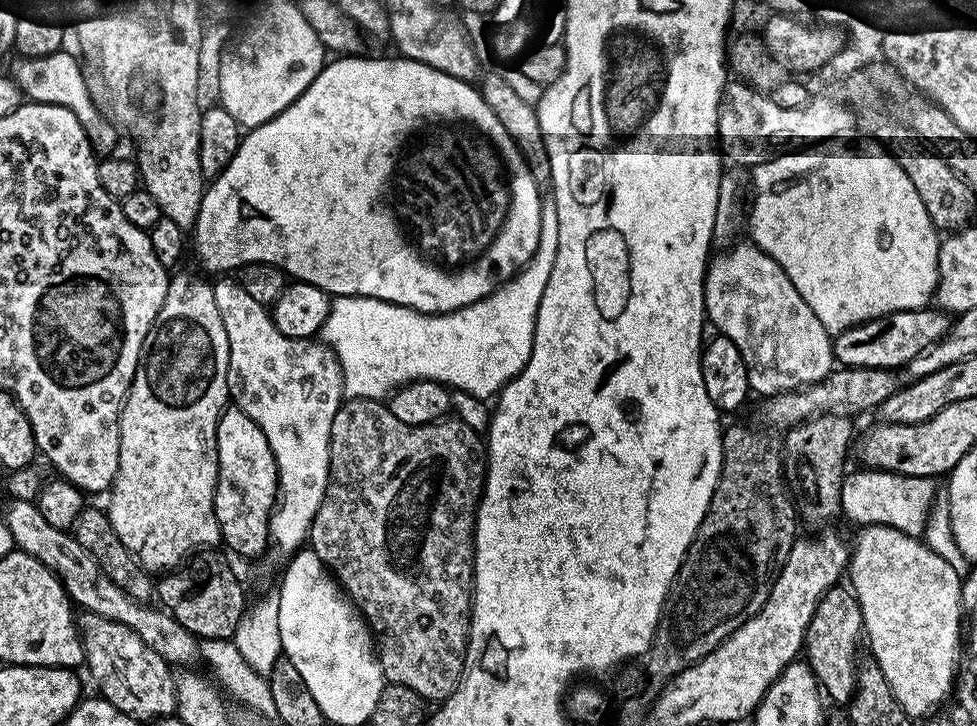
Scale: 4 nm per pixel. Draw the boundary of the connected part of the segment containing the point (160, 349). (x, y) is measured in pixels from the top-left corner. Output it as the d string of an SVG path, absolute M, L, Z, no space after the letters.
M177 271L168 281L166 298L162 310L154 318L146 338L142 342L140 361L124 400L124 407L120 409L120 449L118 450L118 470L112 479L112 487L107 493L106 511L110 518L110 526L118 534L119 541L135 558L137 563L152 574L163 574L171 569L179 568L197 550L207 549L221 543L218 518L214 514L214 490L218 482L218 450L216 449L216 431L218 418L225 408L229 407L228 395L228 355L230 346L226 342L226 326L222 326L222 314L218 314L218 302L214 302L214 287L203 280L205 277L191 276L188 272Z

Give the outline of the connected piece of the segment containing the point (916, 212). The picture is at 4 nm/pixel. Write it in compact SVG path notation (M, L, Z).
M820 142L815 146L804 146L799 150L789 150L779 156L775 156L773 160L767 160L761 164L755 165L751 169L752 172L752 209L748 212L748 232L752 243L756 244L763 252L768 254L770 258L774 258L774 262L778 262L778 266L782 266L786 270L786 274L792 278L794 286L802 294L802 298L808 301L811 308L816 309L816 313L824 321L824 329L829 334L844 332L848 328L853 328L856 324L861 324L867 320L873 320L879 316L885 316L891 312L905 312L906 310L914 310L915 308L927 308L930 301L936 295L936 283L940 280L940 271L938 270L938 254L940 253L941 233L935 224L932 223L930 214L926 214L926 206L922 206L922 198L918 198L918 190L914 190L914 182L910 182L910 178L906 174L906 170L902 170L902 166L898 166L898 162L888 153L887 147L883 144L875 142L864 142L868 144L840 144L844 142Z

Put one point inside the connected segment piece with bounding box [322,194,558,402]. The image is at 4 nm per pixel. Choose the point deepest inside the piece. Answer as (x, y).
(478, 349)

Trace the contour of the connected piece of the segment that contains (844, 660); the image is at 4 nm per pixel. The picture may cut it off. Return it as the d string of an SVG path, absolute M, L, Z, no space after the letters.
M844 586L832 588L820 599L806 630L802 649L806 662L816 675L816 683L820 685L823 695L841 706L847 705L856 692L856 647L859 644L861 647L863 631L862 610L855 596Z

